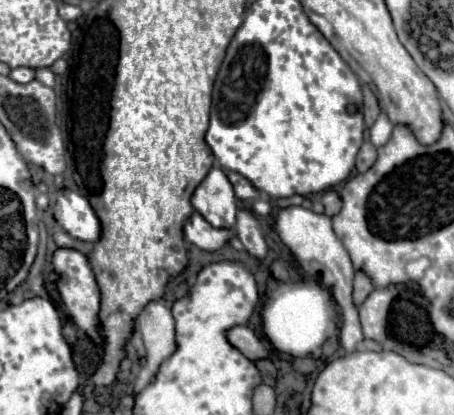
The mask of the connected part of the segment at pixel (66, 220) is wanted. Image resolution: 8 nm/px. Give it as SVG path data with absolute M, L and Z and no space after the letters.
M60 190L54 210L56 222L72 236L84 242L98 242L102 234L100 220L90 202L74 190Z

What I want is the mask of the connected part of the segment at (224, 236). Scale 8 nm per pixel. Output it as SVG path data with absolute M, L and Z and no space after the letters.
M194 212L182 226L182 234L184 234L184 240L202 248L202 250L218 250L222 246L228 244L230 236L232 236L232 230L216 230L212 228L198 212Z

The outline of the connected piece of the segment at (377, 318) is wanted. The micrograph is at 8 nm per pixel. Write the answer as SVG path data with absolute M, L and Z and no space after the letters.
M376 288L360 306L360 322L366 338L378 340L378 342L388 338L386 322L388 322L392 298L394 296L388 288Z

